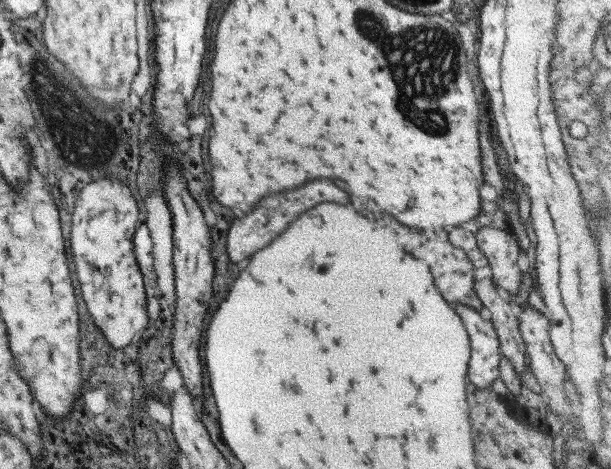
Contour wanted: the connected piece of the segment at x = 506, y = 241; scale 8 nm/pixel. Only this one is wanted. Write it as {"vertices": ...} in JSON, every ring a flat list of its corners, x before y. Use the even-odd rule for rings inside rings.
{"vertices":[[491,225,481,227,475,235,478,247,488,258,493,282,504,293,516,293,522,281,522,272,526,269,518,261,519,240,506,229,500,230]]}

